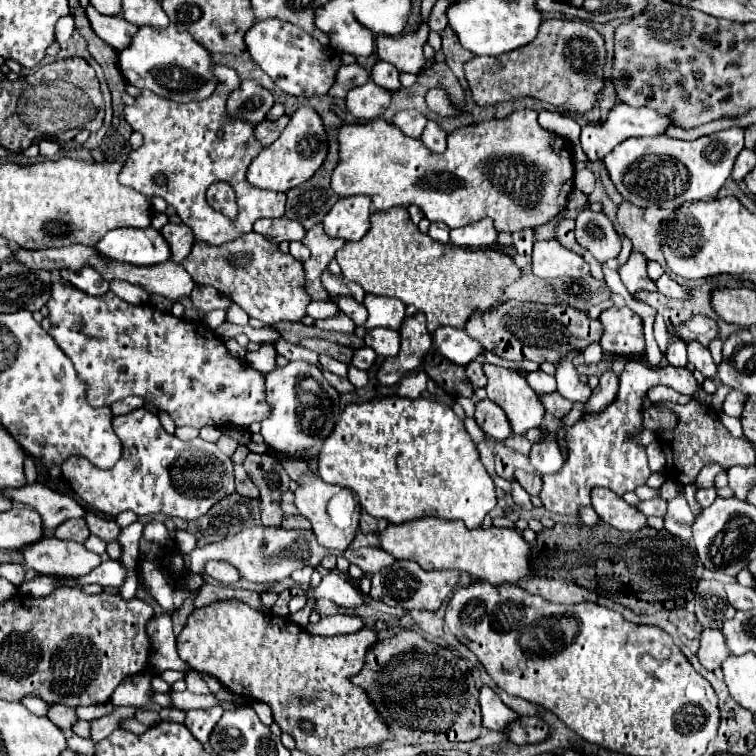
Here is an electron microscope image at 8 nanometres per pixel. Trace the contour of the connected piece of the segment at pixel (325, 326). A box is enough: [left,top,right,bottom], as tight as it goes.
[314,310,356,334]

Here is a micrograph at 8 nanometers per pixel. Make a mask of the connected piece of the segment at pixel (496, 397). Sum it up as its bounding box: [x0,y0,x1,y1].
[484,364,544,436]

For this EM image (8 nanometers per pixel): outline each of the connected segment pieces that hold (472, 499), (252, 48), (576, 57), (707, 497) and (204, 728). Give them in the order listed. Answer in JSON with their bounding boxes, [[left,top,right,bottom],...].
[[318,396,496,530],[246,20,342,96],[464,18,606,112],[696,488,718,508],[184,708,222,744]]

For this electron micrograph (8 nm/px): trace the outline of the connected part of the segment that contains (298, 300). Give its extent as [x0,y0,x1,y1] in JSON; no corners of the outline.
[182,232,310,326]

